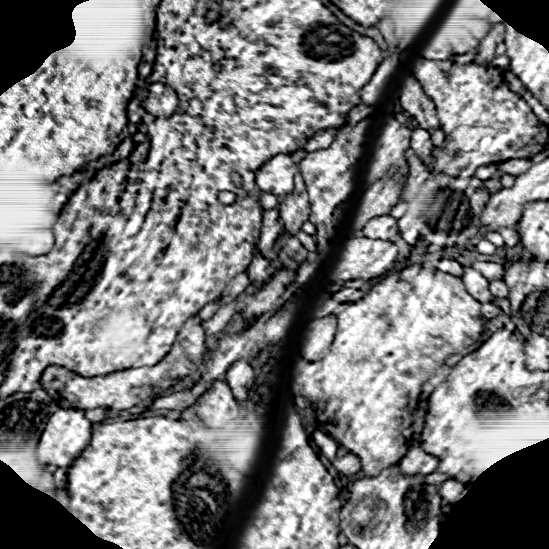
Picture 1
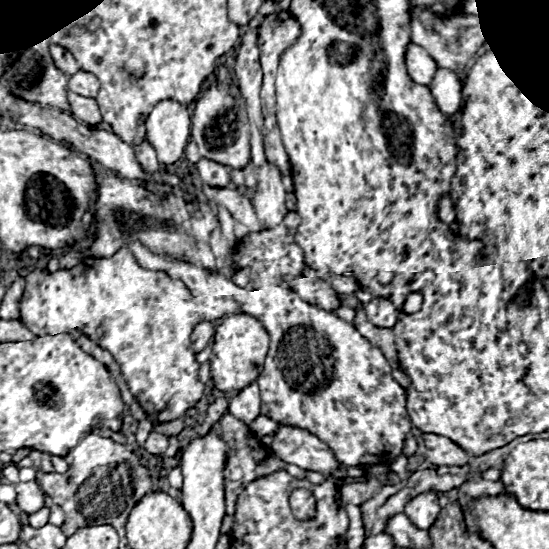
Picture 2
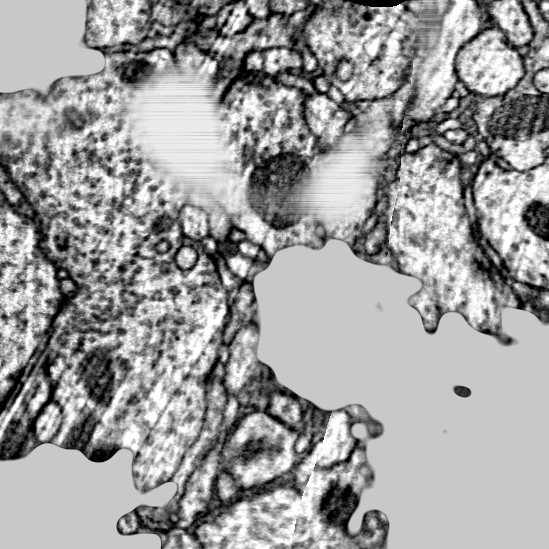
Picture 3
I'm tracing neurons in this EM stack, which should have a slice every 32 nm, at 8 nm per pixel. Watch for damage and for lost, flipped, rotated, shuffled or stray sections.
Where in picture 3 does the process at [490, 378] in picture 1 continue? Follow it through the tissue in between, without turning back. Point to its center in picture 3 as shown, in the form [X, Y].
[541, 219]

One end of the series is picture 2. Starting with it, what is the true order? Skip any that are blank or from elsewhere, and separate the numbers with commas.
2, 3, 1

